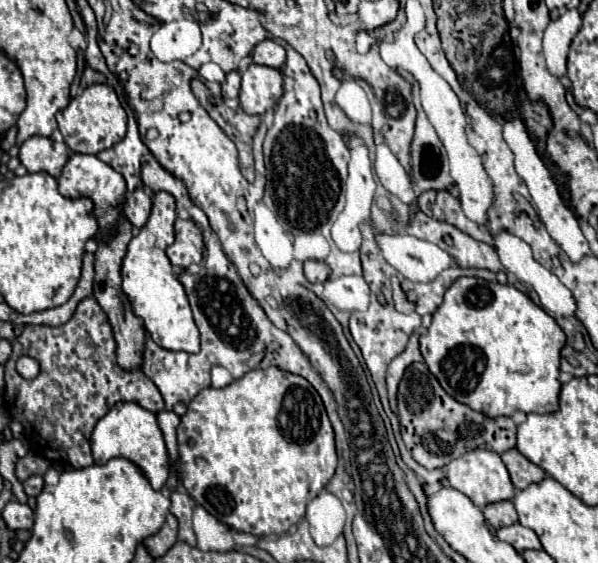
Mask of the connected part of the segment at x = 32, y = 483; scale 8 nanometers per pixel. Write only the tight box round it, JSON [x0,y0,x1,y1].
[23,475,45,497]

